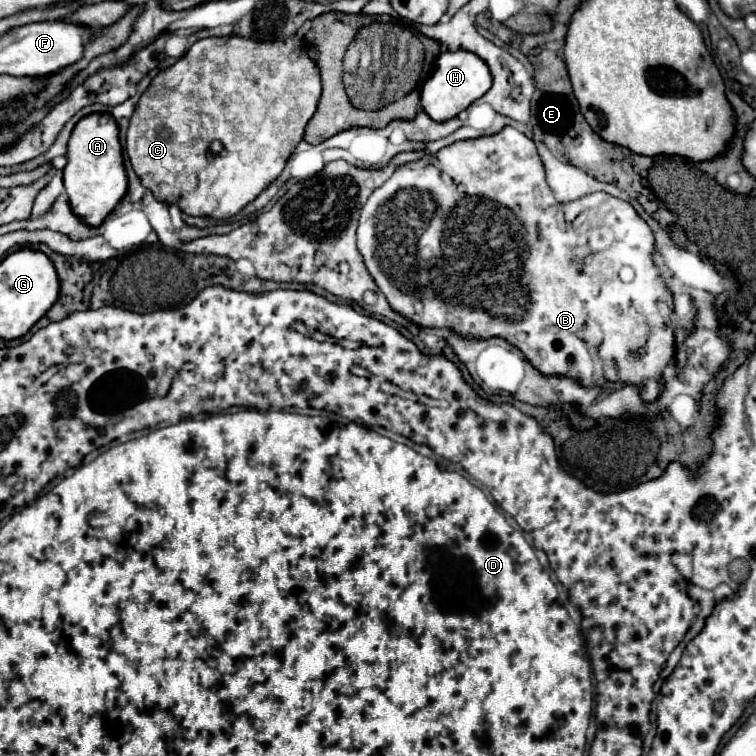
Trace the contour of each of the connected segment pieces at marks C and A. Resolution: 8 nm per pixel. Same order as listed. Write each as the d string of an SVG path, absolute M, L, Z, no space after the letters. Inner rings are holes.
M239 35L231 37L205 37L195 41L189 51L171 67L159 71L147 91L141 95L135 113L129 121L129 131L127 131L127 155L131 159L131 165L135 173L141 177L143 185L151 189L155 199L165 201L165 203L175 203L183 213L189 215L199 215L199 217L215 217L215 219L225 219L233 217L239 213L249 201L253 201L271 181L277 179L277 175L283 171L289 155L295 151L297 143L303 139L305 125L313 117L317 103L321 97L321 75L317 63L309 57L309 49L303 37L289 35L285 39L275 39L275 41L255 41Z
M91 113L83 117L69 139L66 153L67 165L63 169L65 191L69 203L77 215L91 227L101 225L101 221L115 209L127 191L127 173L123 163L123 151L119 143L119 127L109 113Z

